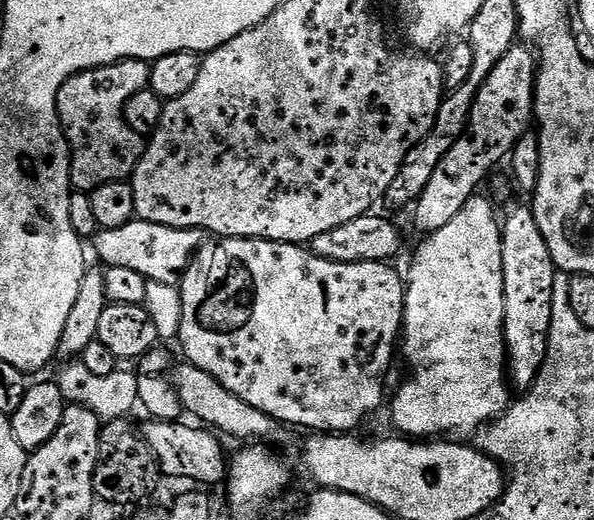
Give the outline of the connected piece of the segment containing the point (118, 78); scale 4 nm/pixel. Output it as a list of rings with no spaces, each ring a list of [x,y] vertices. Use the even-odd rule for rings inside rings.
[[[120,59],[104,67],[94,67],[88,71],[69,77],[59,90],[57,100],[57,122],[63,127],[63,136],[71,146],[71,185],[74,190],[92,192],[106,183],[118,183],[130,180],[135,167],[143,155],[144,136],[137,134],[123,116],[125,105],[133,93],[148,90],[151,82],[151,68],[142,59]]]

